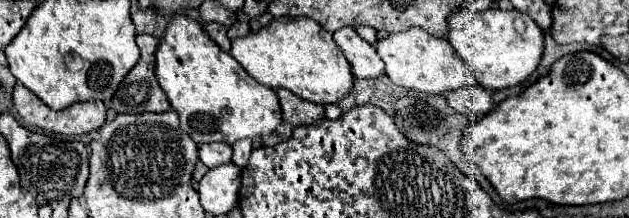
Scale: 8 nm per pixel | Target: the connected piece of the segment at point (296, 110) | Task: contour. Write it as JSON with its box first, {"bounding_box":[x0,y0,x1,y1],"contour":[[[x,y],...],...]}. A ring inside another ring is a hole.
{"bounding_box":[262,90,324,146],"contour":[[[278,90],[278,100],[282,106],[282,126],[270,134],[262,138],[262,144],[266,146],[276,146],[278,142],[282,142],[286,136],[290,136],[294,126],[308,126],[314,124],[316,120],[324,118],[324,106],[306,102],[302,98],[298,98],[296,94],[292,94],[290,90]]]}

